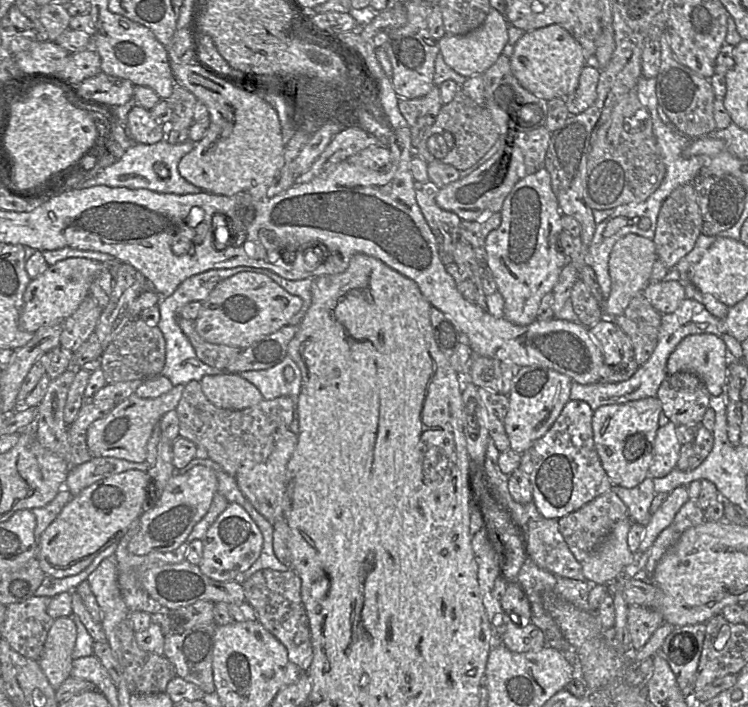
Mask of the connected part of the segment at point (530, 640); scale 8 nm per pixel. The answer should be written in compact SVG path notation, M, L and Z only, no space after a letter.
M504 611L505 630L502 643L512 652L538 651L545 645L543 632L533 623L525 627L515 624Z

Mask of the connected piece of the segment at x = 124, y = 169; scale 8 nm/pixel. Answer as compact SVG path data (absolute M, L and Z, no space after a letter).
M165 139L156 144L132 143L125 154L111 166L102 170L95 177L76 185L73 189L87 189L93 186L125 187L129 189L147 189L157 193L177 195L197 194L202 190L186 181L179 173L180 160L191 152L197 143L187 139L172 145Z

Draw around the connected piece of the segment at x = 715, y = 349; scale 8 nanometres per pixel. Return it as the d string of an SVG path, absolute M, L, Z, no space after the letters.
M710 333L685 337L668 358L668 375L690 372L705 384L712 397L725 393L730 356L722 337Z

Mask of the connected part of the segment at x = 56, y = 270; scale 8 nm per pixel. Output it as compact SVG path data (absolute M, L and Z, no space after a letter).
M68 258L48 266L42 274L32 279L25 289L23 307L18 319L19 328L35 333L40 328L63 323L90 294L93 280L106 267L108 265L105 263L85 258Z

